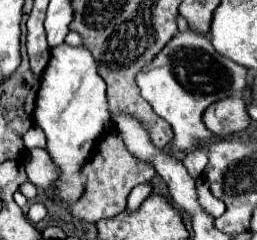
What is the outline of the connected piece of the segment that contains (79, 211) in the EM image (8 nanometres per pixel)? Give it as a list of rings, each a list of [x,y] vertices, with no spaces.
[[[112,128],[110,134],[106,134],[98,146],[96,146],[96,152],[92,156],[92,160],[88,160],[84,166],[82,166],[82,174],[86,178],[86,186],[84,186],[84,194],[80,196],[78,202],[70,204],[68,206],[68,212],[78,218],[78,220],[84,220],[84,222],[98,222],[98,220],[106,220],[106,218],[112,218],[112,216],[118,216],[122,214],[124,206],[126,206],[126,196],[128,192],[142,184],[142,182],[148,182],[154,178],[156,170],[150,162],[144,162],[140,158],[136,158],[134,154],[128,152],[128,148],[124,146],[124,140],[120,138],[120,134]]]

